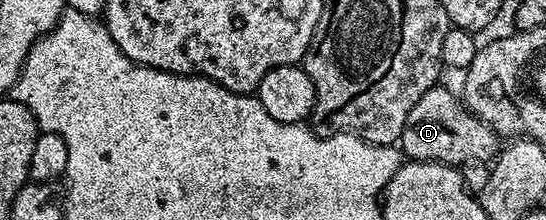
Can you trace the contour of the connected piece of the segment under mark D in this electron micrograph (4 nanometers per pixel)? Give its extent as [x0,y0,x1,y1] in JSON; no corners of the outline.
[397,87,501,166]

